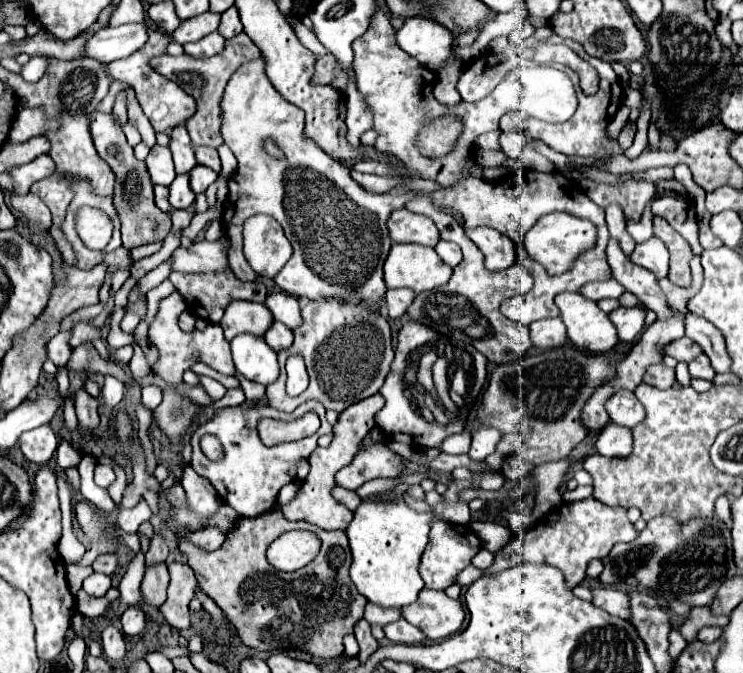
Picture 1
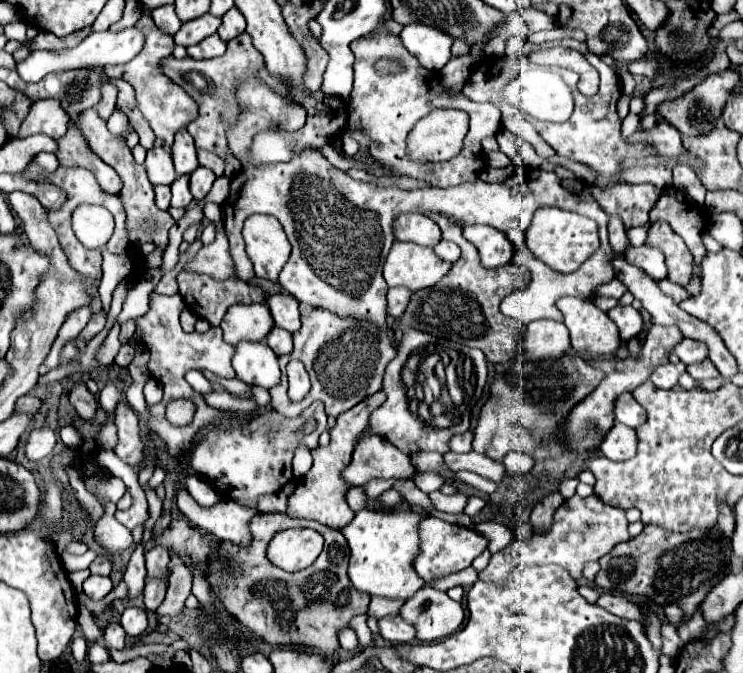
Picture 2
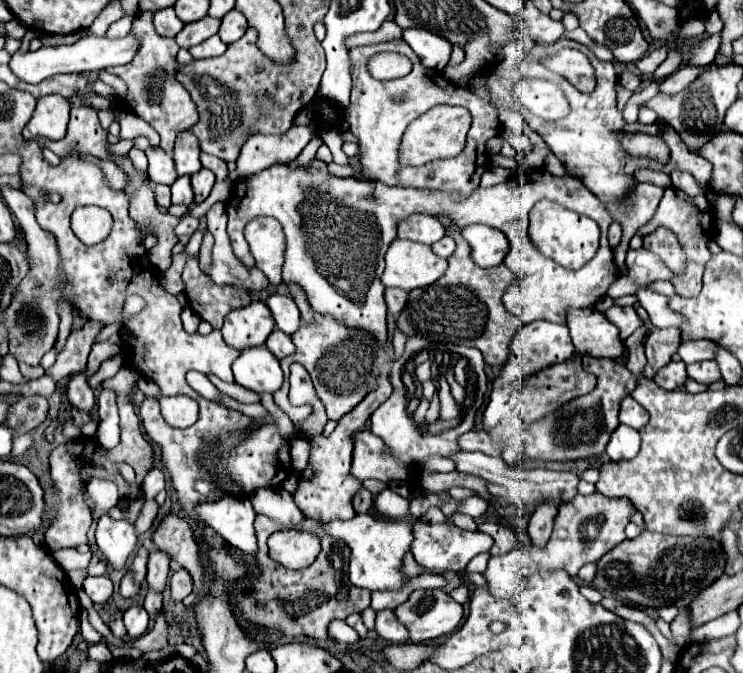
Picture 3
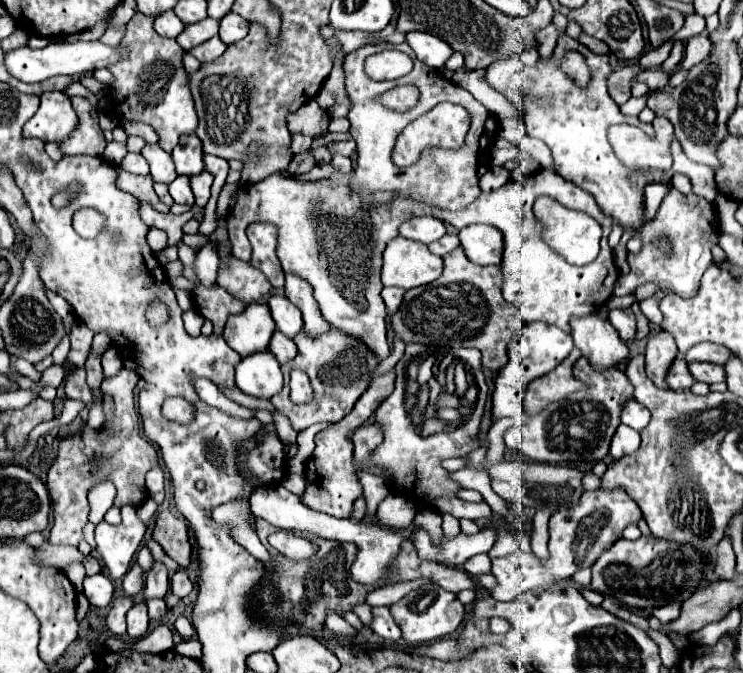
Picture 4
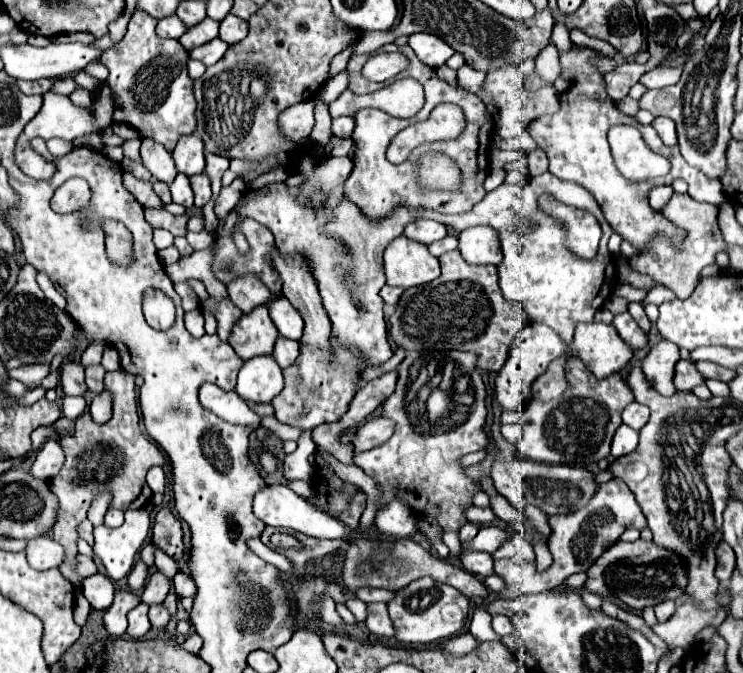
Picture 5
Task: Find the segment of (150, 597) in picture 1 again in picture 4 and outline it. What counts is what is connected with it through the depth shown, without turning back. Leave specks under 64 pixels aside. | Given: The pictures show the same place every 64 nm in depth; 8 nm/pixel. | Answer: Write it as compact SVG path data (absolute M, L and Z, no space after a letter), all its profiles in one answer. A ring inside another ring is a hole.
M156 598L156 600L148 600L146 604L148 604L148 614L150 614L150 620L154 620L154 622L162 622L162 620L164 620L164 616L166 616L166 612L168 612L166 602Z

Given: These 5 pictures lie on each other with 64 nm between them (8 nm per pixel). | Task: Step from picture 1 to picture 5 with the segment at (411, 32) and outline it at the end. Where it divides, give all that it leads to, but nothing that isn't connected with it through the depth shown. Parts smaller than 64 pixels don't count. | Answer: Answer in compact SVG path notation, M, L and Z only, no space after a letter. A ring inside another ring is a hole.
M412 34L408 44L416 52L416 56L432 68L442 66L454 54L454 50L434 34Z

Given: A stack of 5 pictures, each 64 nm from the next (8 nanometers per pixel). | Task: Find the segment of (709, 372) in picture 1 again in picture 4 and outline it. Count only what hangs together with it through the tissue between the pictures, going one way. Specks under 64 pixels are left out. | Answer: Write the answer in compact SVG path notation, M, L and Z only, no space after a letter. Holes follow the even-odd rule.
M692 362L690 364L690 372L692 372L692 376L698 382L706 382L706 384L724 382L726 380L724 368L722 366L716 366L716 364L710 364L710 362Z

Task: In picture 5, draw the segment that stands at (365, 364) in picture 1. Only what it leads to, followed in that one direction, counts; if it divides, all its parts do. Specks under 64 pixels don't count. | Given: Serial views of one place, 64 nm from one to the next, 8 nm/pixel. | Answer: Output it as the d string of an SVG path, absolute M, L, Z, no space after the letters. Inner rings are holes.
M330 338L330 344L330 352L322 352L312 346L302 346L296 364L282 371L286 386L272 400L278 422L312 430L324 422L338 422L342 414L348 410L352 396L360 388L358 374L364 366L364 360L358 352L344 350L336 338Z

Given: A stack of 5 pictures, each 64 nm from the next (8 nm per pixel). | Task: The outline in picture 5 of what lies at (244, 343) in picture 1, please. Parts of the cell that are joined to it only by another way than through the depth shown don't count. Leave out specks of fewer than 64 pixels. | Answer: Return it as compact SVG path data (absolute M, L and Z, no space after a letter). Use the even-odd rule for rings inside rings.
M256 356L244 362L238 374L236 392L250 402L268 404L284 388L282 370L272 356Z

